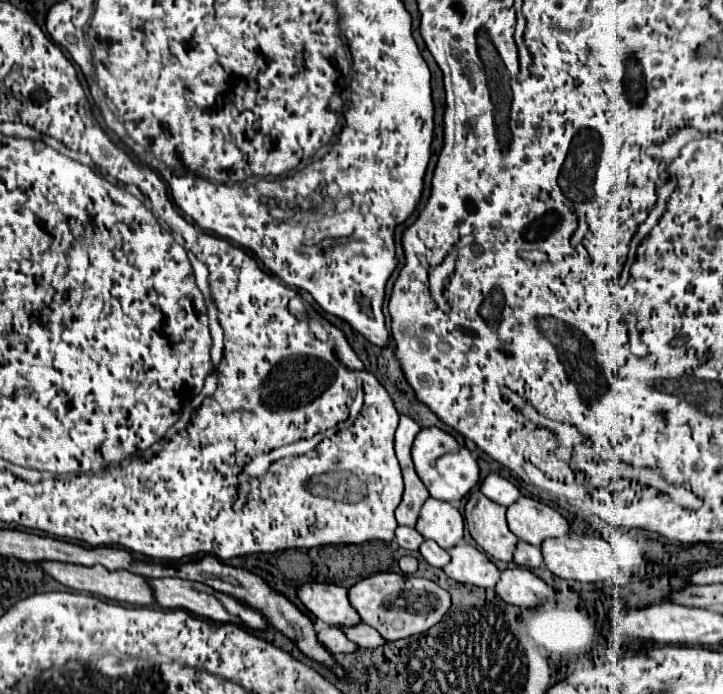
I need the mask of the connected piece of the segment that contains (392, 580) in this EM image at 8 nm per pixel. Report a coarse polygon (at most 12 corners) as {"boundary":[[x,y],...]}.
{"boundary":[[380,572],[348,588],[386,642],[432,628],[450,608],[436,582]]}

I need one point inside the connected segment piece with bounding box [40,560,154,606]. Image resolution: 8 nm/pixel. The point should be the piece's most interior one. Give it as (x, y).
(123, 586)

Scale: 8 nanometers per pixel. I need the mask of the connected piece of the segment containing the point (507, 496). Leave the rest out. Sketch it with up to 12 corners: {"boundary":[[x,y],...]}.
{"boundary":[[498,474],[480,482],[490,500],[510,506],[520,496],[518,488]]}

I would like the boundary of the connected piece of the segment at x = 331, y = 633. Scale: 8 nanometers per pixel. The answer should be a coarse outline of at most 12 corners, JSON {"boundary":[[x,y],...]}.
{"boundary":[[316,626],[318,642],[332,654],[354,652],[358,646],[338,628]]}

